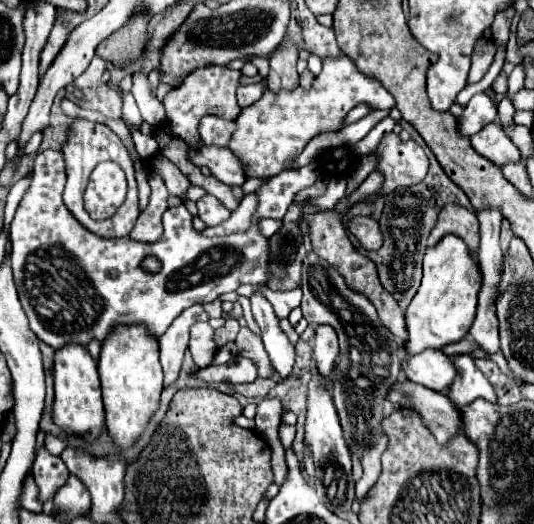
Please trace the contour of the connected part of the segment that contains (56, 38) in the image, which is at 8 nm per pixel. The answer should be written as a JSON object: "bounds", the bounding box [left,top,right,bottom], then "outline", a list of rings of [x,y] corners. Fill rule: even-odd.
{"bounds":[39,18,69,76],"outline":[[[57,18],[55,22],[55,28],[51,30],[51,36],[49,36],[49,42],[47,42],[47,48],[43,48],[43,56],[41,56],[41,68],[39,68],[39,74],[43,76],[43,68],[47,68],[47,64],[51,64],[51,60],[59,54],[59,48],[65,44],[69,32],[67,28],[61,24],[61,18]]]}

